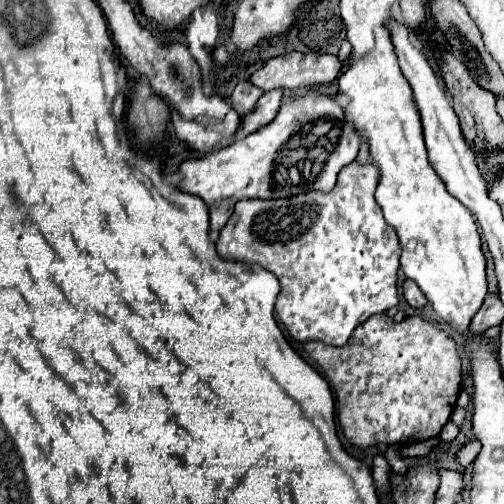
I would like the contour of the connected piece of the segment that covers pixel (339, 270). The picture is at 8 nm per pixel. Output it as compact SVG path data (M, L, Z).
M351 163L347 167L343 167L343 171L339 173L339 179L333 187L333 191L329 193L301 193L295 197L287 197L287 199L243 199L235 205L235 211L231 215L231 219L227 221L227 225L221 229L221 235L215 243L215 249L219 253L219 257L227 259L227 261L241 261L247 265L259 265L267 271L271 271L281 283L281 293L279 293L274 311L278 320L285 325L287 333L299 341L299 343L307 343L307 341L323 341L329 345L345 345L351 337L351 333L355 331L357 325L361 325L365 319L369 319L371 315L377 313L385 313L391 307L397 305L397 271L399 271L399 257L401 257L401 247L399 247L399 239L395 235L395 229L389 227L383 219L383 211L381 207L375 203L373 191L375 191L375 183L379 179L379 171L375 165L367 163L367 165L359 165L359 163Z

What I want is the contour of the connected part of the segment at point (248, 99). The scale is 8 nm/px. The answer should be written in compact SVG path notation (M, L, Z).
M243 81L243 83L239 83L235 87L235 91L231 95L231 103L233 105L239 105L243 109L243 113L249 113L249 111L253 111L253 107L259 101L261 95L263 95L261 89L253 87L249 81Z

